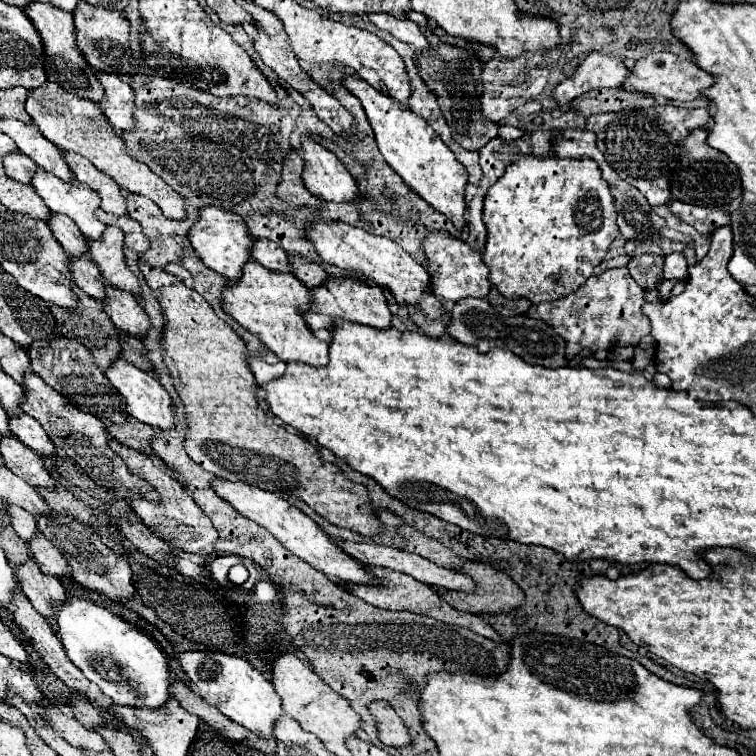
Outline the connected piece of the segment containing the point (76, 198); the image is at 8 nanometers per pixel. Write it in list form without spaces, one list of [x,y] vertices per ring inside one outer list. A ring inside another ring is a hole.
[[[38,169],[32,179],[32,187],[50,207],[50,211],[68,215],[88,239],[96,241],[106,231],[106,225],[96,217],[96,209],[100,209],[100,197],[88,185],[78,185],[78,181],[66,183],[44,169]]]

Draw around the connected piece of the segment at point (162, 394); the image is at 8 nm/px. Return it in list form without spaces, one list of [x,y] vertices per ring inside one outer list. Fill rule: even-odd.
[[[124,359],[116,361],[110,369],[106,369],[106,377],[120,391],[120,395],[126,399],[128,413],[134,415],[138,421],[142,421],[142,423],[146,423],[154,429],[162,429],[162,431],[168,431],[168,429],[176,427],[176,415],[174,415],[172,399],[156,377],[152,377],[150,373],[134,367],[132,363],[128,363]]]

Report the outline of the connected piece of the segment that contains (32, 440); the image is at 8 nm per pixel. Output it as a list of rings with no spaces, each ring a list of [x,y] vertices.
[[[22,413],[20,417],[10,417],[10,431],[18,441],[28,445],[34,453],[40,455],[44,451],[50,451],[50,457],[56,457],[54,443],[50,441],[50,437],[46,437],[46,431],[38,425],[34,417],[26,413]]]

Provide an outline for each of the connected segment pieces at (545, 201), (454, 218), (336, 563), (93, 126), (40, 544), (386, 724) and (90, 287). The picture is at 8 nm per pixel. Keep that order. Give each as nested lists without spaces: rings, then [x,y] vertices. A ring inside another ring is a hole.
[[[552,153],[546,157],[536,157],[536,155],[522,155],[516,163],[506,167],[506,173],[488,189],[486,197],[484,197],[484,225],[488,229],[488,241],[486,241],[486,249],[484,249],[484,263],[490,267],[490,283],[506,297],[510,299],[518,299],[518,297],[526,297],[532,303],[540,303],[540,301],[554,301],[560,297],[566,297],[568,293],[572,293],[574,289],[578,289],[590,275],[592,269],[596,265],[600,265],[604,261],[604,255],[610,247],[610,243],[616,239],[618,235],[618,225],[616,225],[616,207],[614,207],[614,197],[610,193],[610,187],[606,185],[606,181],[602,179],[602,173],[598,169],[598,165],[594,165],[594,161],[590,161],[590,157],[582,157],[582,159],[560,159],[554,157]]]
[[[346,75],[342,81],[346,89],[362,101],[368,121],[374,129],[378,149],[384,155],[386,163],[404,179],[404,183],[418,197],[430,203],[436,211],[444,213],[454,223],[456,229],[464,229],[468,225],[464,219],[468,207],[464,199],[466,185],[468,185],[466,167],[454,157],[454,153],[444,145],[444,141],[434,133],[434,129],[430,129],[430,125],[422,121],[422,117],[418,117],[410,109],[398,107],[396,101],[392,101],[388,95],[374,89],[360,77]]]
[[[216,479],[212,483],[212,487],[222,499],[230,501],[230,505],[234,509],[238,509],[244,517],[266,527],[290,553],[304,559],[306,563],[310,563],[314,569],[322,571],[330,579],[354,581],[358,585],[364,585],[366,581],[370,581],[370,573],[366,573],[366,565],[362,565],[360,561],[354,561],[354,557],[342,553],[338,549],[338,543],[316,521],[312,521],[298,507],[290,505],[286,499],[280,499],[270,491],[262,491],[262,489],[246,485],[246,483],[232,483],[232,481],[224,481],[224,479]]]
[[[48,83],[48,85],[42,85],[30,91],[28,101],[26,101],[26,111],[34,119],[34,123],[38,123],[40,133],[48,141],[52,141],[56,147],[60,147],[62,151],[74,151],[90,159],[100,171],[104,171],[114,181],[118,181],[118,185],[124,191],[138,193],[138,195],[152,199],[168,219],[186,219],[188,201],[180,197],[180,193],[174,193],[174,189],[170,189],[166,181],[156,177],[156,173],[148,165],[142,165],[142,161],[128,155],[128,145],[122,141],[120,133],[104,117],[98,103],[80,99],[64,91],[60,85]]]
[[[36,535],[28,545],[34,553],[34,561],[46,575],[70,577],[70,565],[66,563],[66,557],[62,557],[62,553],[58,553],[58,549],[44,535]]]
[[[374,701],[368,705],[372,715],[378,721],[378,731],[380,731],[380,741],[388,747],[408,747],[410,743],[410,733],[404,727],[404,721],[396,715],[396,711],[392,709],[390,703],[384,701]]]
[[[80,257],[80,259],[72,259],[70,263],[72,267],[72,277],[74,283],[88,293],[94,299],[106,297],[106,281],[102,281],[102,273],[98,273],[98,265],[94,265],[94,261],[90,261],[90,257]]]

